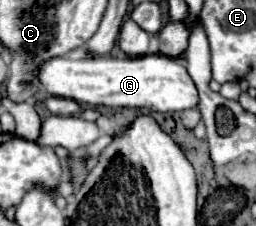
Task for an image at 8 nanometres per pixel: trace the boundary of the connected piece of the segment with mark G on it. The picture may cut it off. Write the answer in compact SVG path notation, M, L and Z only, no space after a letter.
M149 54L141 58L49 58L39 64L37 80L51 96L71 98L91 106L131 106L155 112L183 112L197 106L197 90L185 68L173 58Z

